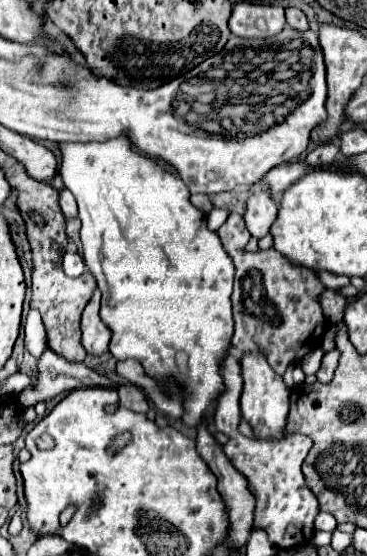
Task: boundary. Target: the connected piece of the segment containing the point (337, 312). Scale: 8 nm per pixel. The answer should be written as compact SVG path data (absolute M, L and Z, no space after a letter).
M327 290L327 292L323 292L323 310L325 310L327 320L329 320L331 324L339 324L339 322L343 320L347 302L349 302L349 298L343 296L343 294L339 294L337 290Z

